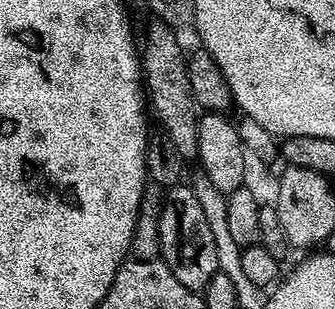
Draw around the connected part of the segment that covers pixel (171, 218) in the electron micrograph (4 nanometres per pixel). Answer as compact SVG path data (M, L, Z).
M178 184L165 190L165 203L161 206L159 216L160 261L171 268L175 280L183 284L183 288L204 291L206 284L218 271L218 253L215 239L211 236L210 225L207 224L206 213L195 196L192 185Z

